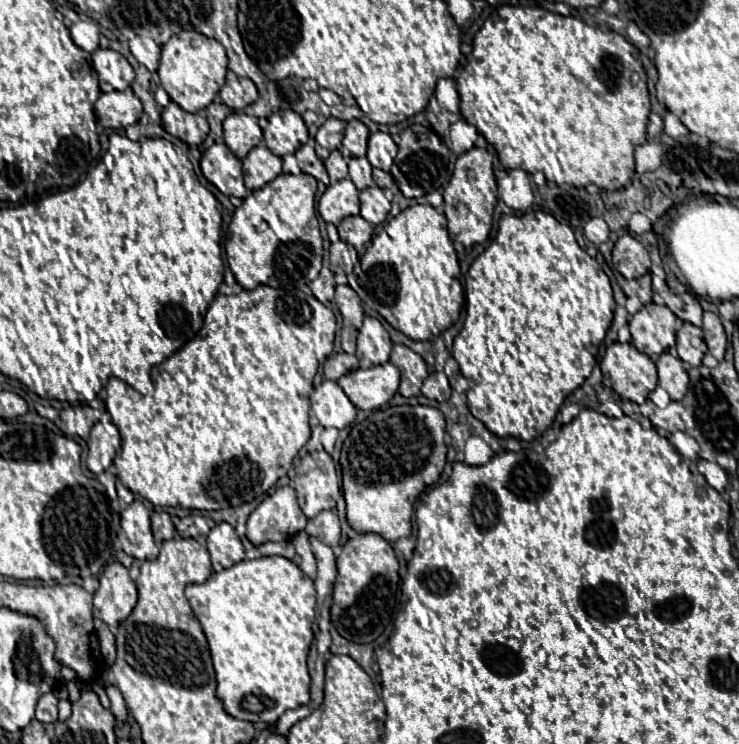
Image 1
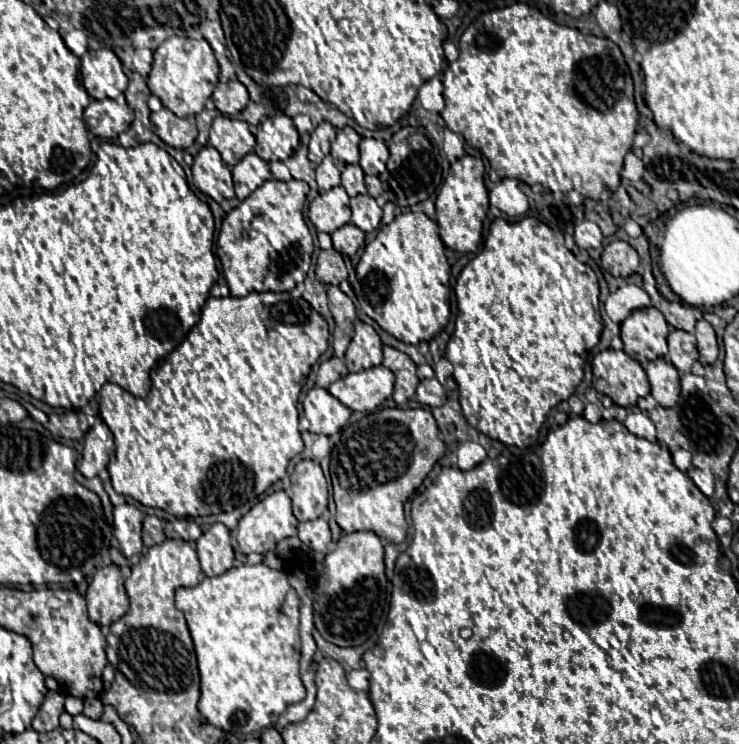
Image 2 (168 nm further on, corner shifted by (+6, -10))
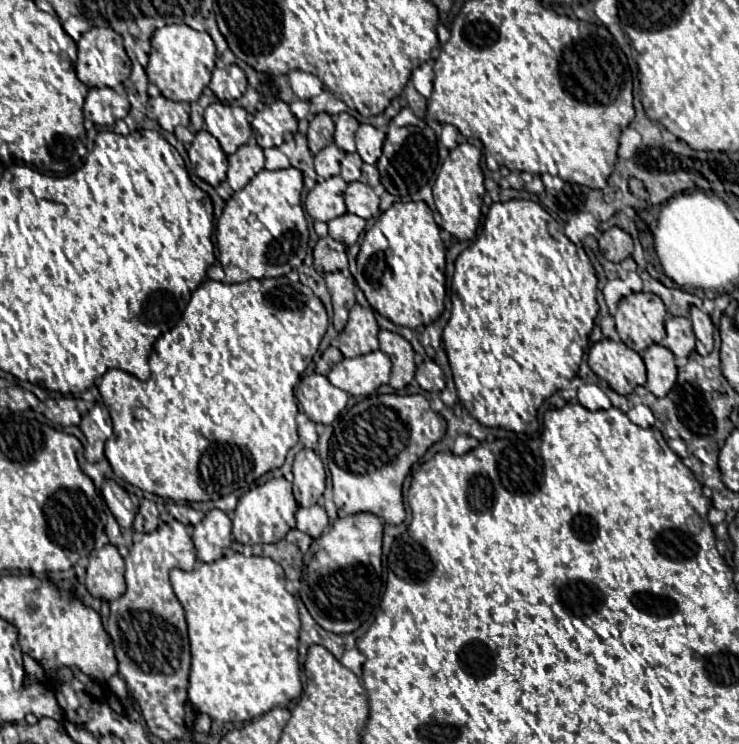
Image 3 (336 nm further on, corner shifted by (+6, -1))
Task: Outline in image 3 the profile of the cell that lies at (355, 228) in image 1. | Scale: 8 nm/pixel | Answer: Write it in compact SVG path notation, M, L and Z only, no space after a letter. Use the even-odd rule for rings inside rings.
M345 213L345 215L335 217L335 219L329 221L329 235L335 241L341 241L345 245L357 243L363 229L365 229L365 219L353 215L353 213Z

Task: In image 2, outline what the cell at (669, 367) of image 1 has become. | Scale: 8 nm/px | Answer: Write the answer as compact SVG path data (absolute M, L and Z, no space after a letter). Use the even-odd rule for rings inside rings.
M657 358L649 362L645 372L651 384L651 396L665 408L675 406L681 394L679 372L675 370L675 366L669 362L663 362L663 358Z

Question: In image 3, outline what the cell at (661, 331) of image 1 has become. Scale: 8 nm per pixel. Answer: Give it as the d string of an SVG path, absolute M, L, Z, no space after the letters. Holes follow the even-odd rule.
M639 291L619 301L615 327L629 349L643 353L649 345L661 343L665 337L665 317L667 309L657 295Z

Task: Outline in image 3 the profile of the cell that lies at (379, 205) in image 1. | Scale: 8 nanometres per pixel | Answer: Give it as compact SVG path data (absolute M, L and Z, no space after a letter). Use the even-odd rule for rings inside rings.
M353 181L345 191L347 211L359 215L363 219L371 219L379 215L379 197L365 181Z

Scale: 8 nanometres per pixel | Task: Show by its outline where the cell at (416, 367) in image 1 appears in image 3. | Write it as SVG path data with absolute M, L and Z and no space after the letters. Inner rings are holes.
M383 329L379 333L379 349L383 353L387 353L393 363L389 385L397 391L405 389L415 377L415 361L413 361L415 351L413 351L411 343L407 339L403 339L401 335Z

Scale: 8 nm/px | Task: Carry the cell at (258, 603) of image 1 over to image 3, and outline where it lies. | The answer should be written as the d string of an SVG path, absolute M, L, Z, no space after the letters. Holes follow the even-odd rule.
M241 553L225 555L213 563L199 563L193 571L171 571L171 585L185 609L191 645L189 701L217 721L251 721L275 707L295 701L301 691L301 667L297 661L299 611L295 597L285 589L285 573L269 557L245 557Z

